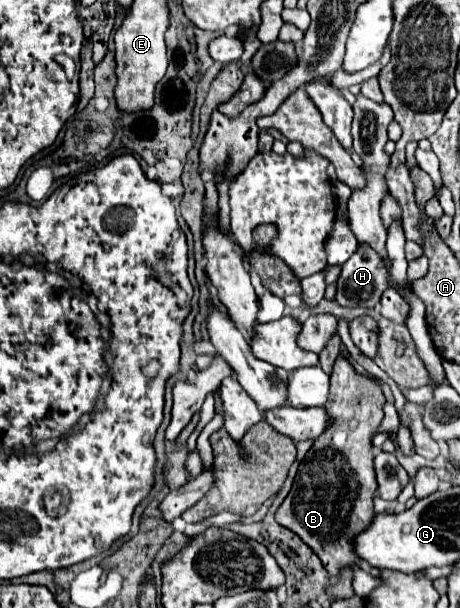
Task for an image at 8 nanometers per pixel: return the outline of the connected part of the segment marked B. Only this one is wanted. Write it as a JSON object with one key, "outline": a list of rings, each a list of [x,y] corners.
{"outline":[[[338,354],[332,374],[332,398],[328,398],[328,414],[338,422],[332,430],[320,434],[306,458],[298,466],[292,490],[276,510],[276,522],[298,534],[322,560],[330,576],[338,576],[342,570],[352,568],[358,560],[354,550],[354,538],[362,534],[374,520],[374,446],[372,438],[384,418],[384,392],[376,378],[362,376],[354,370],[350,360]]]}

